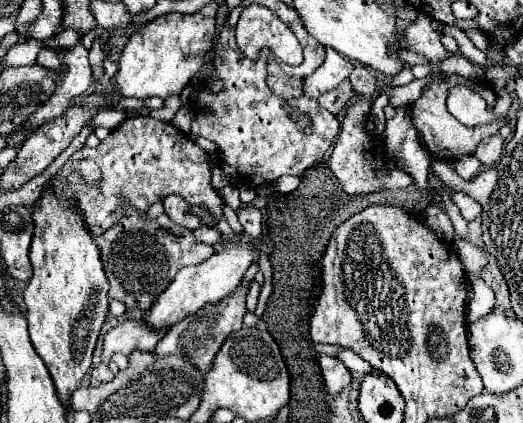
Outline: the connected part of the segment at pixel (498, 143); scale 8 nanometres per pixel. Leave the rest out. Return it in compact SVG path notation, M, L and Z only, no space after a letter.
M491 135L491 137L485 137L477 149L475 149L475 157L483 163L483 165L493 165L499 157L501 157L501 151L503 151L503 139L501 135Z

